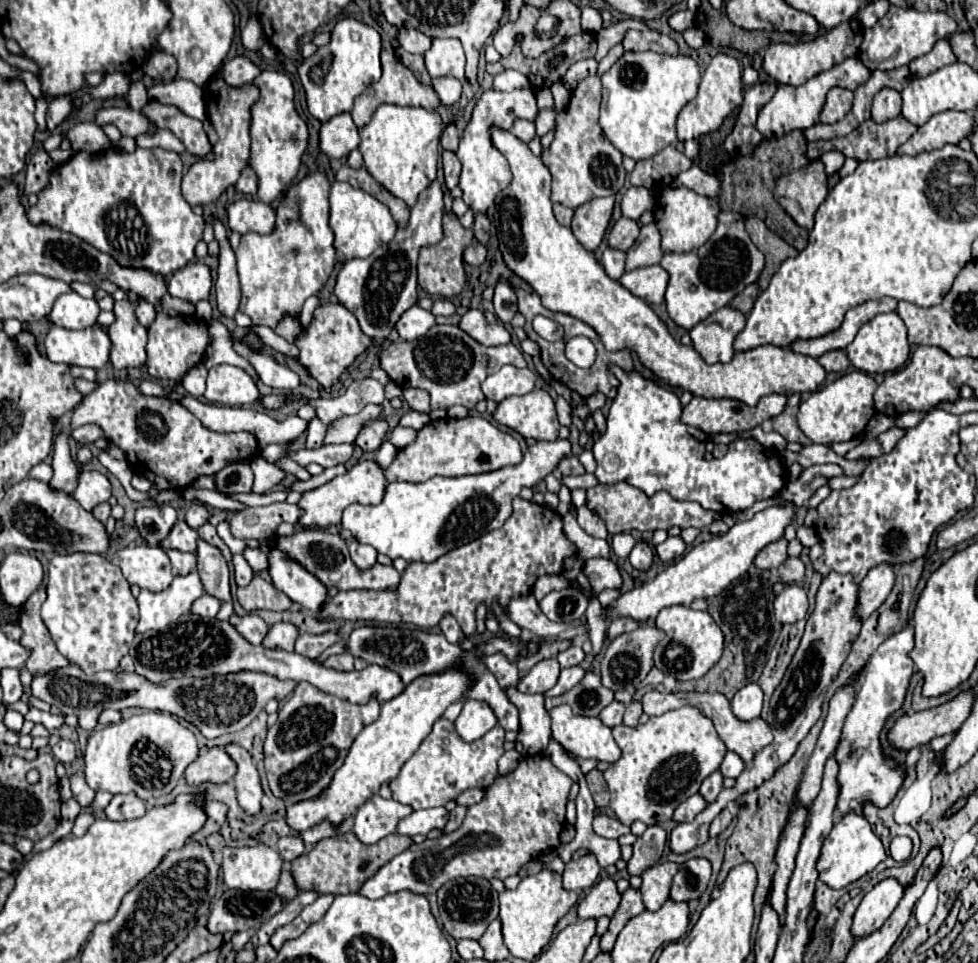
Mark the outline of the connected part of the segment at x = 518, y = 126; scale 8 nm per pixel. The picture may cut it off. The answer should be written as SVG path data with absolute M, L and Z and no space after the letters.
M516 119L512 123L512 129L510 129L518 139L522 139L524 143L528 143L536 133L534 133L534 123L532 121L526 121L526 119Z

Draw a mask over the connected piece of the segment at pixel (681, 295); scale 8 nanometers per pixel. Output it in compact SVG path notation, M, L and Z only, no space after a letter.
M722 211L712 237L694 251L666 253L660 265L670 273L666 289L666 307L672 321L684 329L692 329L716 309L728 305L746 285L754 283L764 267L764 255L752 243L744 229L744 217L734 211Z

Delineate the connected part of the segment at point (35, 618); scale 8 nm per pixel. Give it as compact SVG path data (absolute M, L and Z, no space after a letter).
M44 585L30 595L30 599L22 605L20 611L20 627L24 631L20 643L32 651L30 659L26 661L26 667L30 673L46 673L58 667L70 665L64 655L56 649L50 631L46 629L42 617L40 617L40 607L46 601L46 589Z

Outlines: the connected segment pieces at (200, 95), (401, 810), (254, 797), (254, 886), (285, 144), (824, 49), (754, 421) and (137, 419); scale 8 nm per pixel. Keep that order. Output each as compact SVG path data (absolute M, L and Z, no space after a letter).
M176 79L170 83L156 83L146 87L150 101L160 101L164 105L174 105L188 117L194 117L198 121L206 119L206 107L204 107L204 89L198 87L192 81Z
M374 795L368 803L364 803L358 809L352 831L358 835L358 839L362 843L372 845L372 843L378 843L380 839L392 835L400 823L400 819L408 817L412 811L414 809L410 805Z
M238 743L224 745L224 751L238 765L238 773L234 777L238 803L244 807L246 813L250 813L250 815L258 813L260 801L262 801L262 787L260 787L260 775L256 771L256 765L254 765L250 753L244 747L240 747Z
M226 847L222 879L228 889L272 891L278 885L282 857L270 847Z
M262 71L258 79L254 79L254 85L260 87L260 99L252 107L250 167L258 173L260 201L272 203L298 173L302 153L308 147L308 127L294 107L294 87L288 75L280 71Z
M852 17L850 21L844 21L842 25L830 29L828 33L824 33L808 43L796 43L796 45L772 43L764 55L764 71L778 83L802 85L808 79L816 77L818 73L828 71L834 65L842 63L846 57L854 57L858 53L858 47L862 45L862 35L864 35L864 27L860 25L860 21L856 17Z
M772 393L766 395L758 401L758 405L750 407L746 403L734 401L734 399L706 399L706 397L692 397L692 401L684 407L682 411L682 423L696 427L700 431L704 431L706 435L716 435L716 433L742 433L748 429L754 429L758 425L762 425L762 421L772 419L776 415L780 415L786 409L790 395L784 393Z
M108 379L96 391L84 395L82 403L74 409L70 429L76 429L86 423L100 425L106 431L106 439L110 443L116 443L130 457L130 469L136 475L148 477L158 489L184 489L198 475L216 473L228 461L254 459L258 455L258 443L256 443L254 435L250 435L250 433L212 433L206 427L202 427L202 423L198 423L198 419L186 407L182 407L178 401L164 399L164 397L146 397L130 381Z

